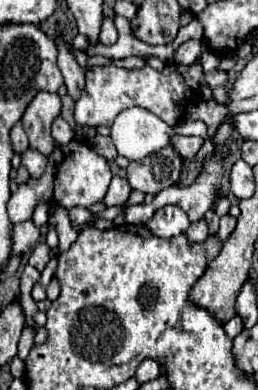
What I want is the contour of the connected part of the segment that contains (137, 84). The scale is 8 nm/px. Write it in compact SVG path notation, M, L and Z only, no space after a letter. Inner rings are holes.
M170 63L162 71L156 71L150 65L146 65L140 71L128 71L128 69L120 69L120 67L92 67L90 71L86 71L86 87L84 87L80 99L76 101L74 117L76 117L78 125L90 125L90 127L108 125L110 127L120 111L130 109L130 107L142 107L142 109L148 109L154 115L158 115L164 123L176 125L180 121L182 113L190 107L190 103L196 101L198 91L204 83L208 83L212 87L214 99L218 103L226 103L226 99L228 99L226 77L228 77L226 71L204 73L200 63L194 63L190 67L178 65L178 69L174 63Z

